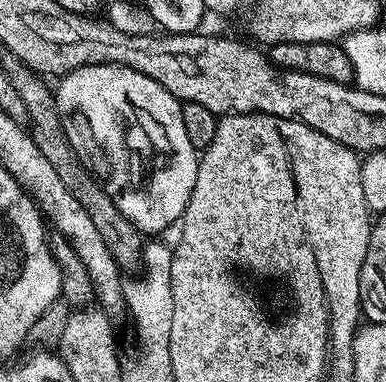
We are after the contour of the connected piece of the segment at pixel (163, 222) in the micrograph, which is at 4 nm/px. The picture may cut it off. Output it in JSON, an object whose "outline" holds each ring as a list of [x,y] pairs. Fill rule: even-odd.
{"outline":[[[85,65],[67,73],[56,85],[58,110],[72,147],[89,163],[104,191],[120,207],[124,216],[143,235],[162,235],[169,225],[177,226],[188,207],[192,187],[196,187],[199,150],[192,147],[184,132],[183,102],[177,101],[156,79],[124,65]]]}

